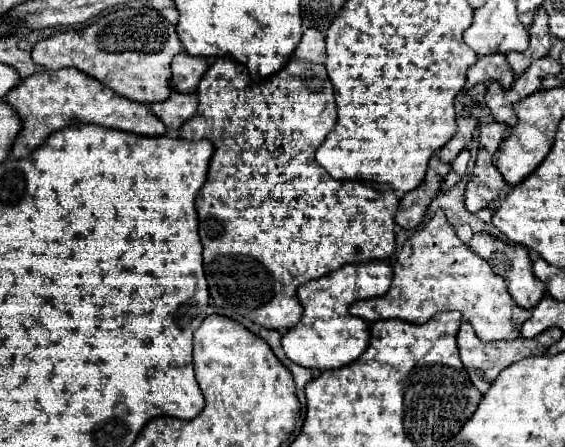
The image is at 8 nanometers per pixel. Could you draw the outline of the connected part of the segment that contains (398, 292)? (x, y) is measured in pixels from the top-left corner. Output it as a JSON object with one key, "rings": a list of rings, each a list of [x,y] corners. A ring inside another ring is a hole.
{"rings":[[[437,210],[435,216],[403,244],[393,270],[389,292],[379,298],[355,302],[349,308],[351,316],[359,316],[365,322],[403,320],[409,324],[425,324],[437,312],[459,310],[463,320],[473,324],[481,342],[519,338],[521,326],[531,318],[531,310],[523,310],[515,304],[505,282],[493,274],[491,266],[457,238],[443,210]]]}

